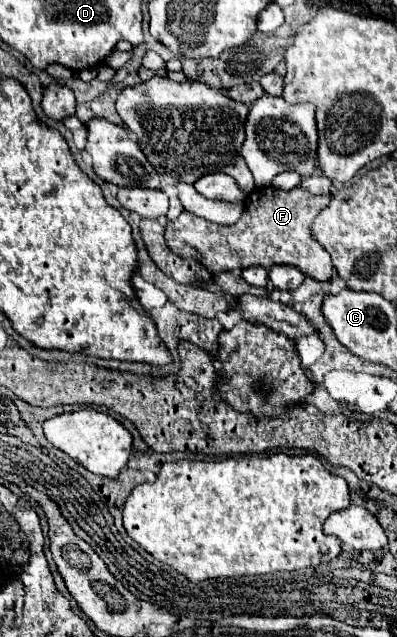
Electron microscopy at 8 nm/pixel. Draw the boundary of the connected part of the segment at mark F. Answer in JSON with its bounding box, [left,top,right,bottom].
[165,187,333,281]

